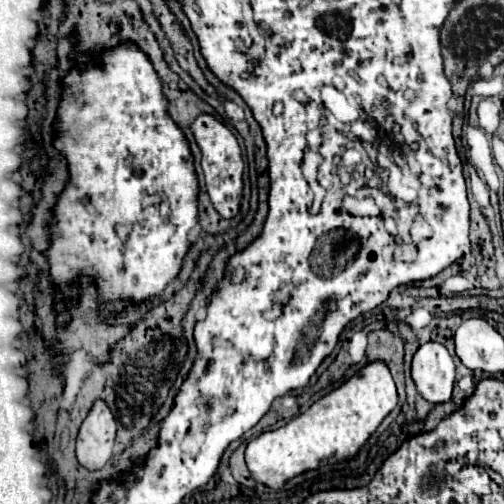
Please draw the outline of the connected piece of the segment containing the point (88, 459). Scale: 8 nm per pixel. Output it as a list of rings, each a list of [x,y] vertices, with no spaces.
[[[100,400],[92,406],[88,418],[80,428],[76,442],[78,462],[88,470],[100,470],[112,456],[114,436],[116,420],[110,408]]]

